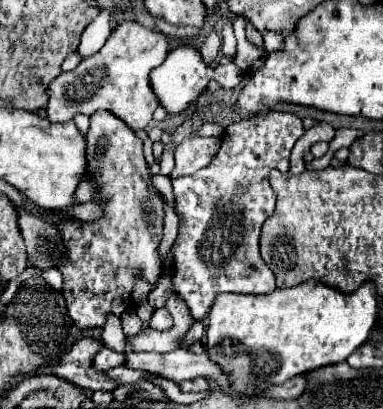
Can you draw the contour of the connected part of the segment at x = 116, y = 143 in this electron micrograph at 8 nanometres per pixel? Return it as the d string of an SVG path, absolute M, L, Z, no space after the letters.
M108 111L90 115L88 141L88 175L98 183L94 199L104 199L104 215L92 223L68 223L62 237L68 247L68 259L58 265L64 275L62 293L66 307L80 331L102 327L108 313L122 315L130 303L132 281L138 269L144 269L152 287L160 277L158 243L162 239L162 195L150 185L150 171L142 155L142 139Z

